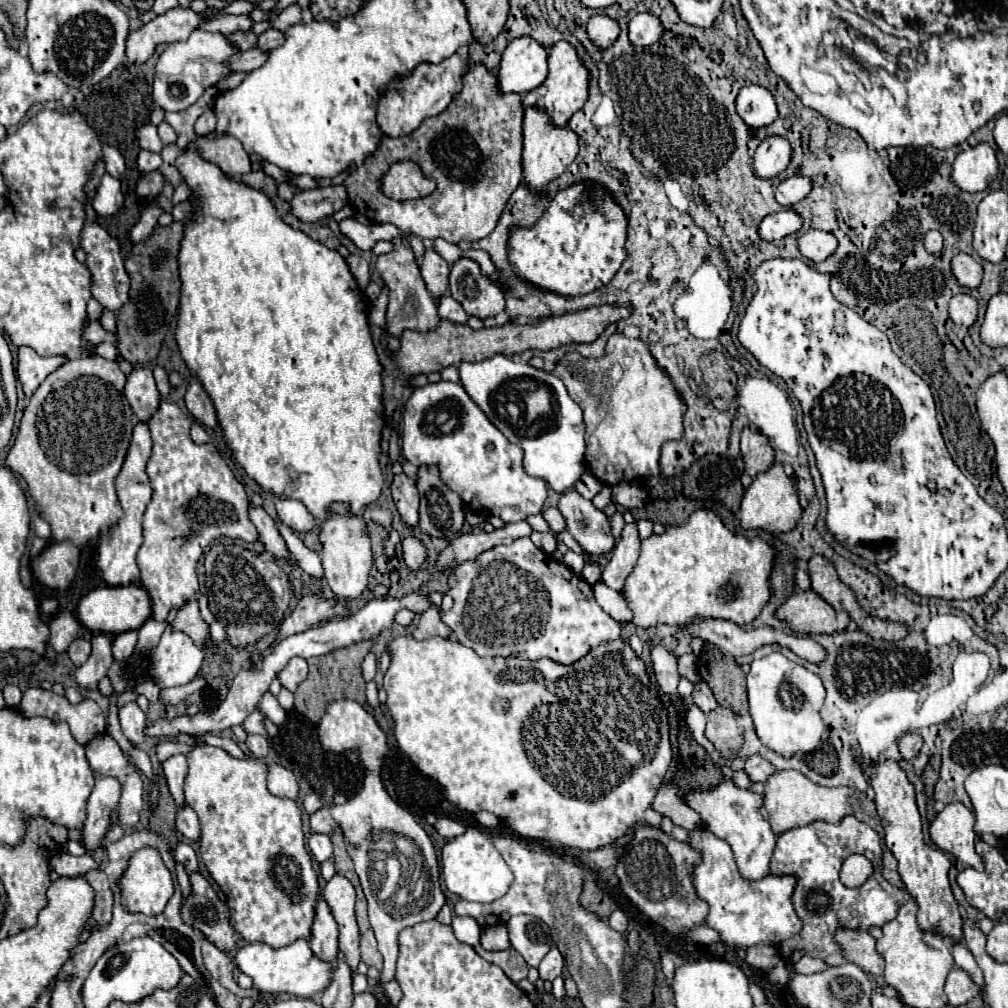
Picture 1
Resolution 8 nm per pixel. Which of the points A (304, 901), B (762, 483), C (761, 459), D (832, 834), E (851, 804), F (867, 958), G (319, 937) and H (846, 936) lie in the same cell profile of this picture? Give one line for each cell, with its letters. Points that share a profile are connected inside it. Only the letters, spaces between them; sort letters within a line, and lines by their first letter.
A
B
C
D
E
F H
G

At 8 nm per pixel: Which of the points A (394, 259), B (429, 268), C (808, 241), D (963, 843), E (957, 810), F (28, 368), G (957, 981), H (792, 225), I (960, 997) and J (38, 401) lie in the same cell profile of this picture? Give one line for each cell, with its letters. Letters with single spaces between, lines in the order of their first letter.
A
B
C
D E
F
G I
H
J

